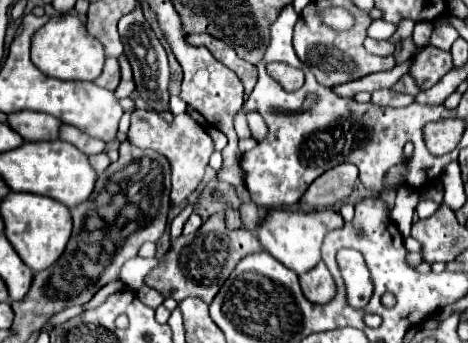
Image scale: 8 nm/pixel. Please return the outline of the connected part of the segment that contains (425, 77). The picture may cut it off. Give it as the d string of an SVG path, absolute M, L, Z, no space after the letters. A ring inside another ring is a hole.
M426 45L422 47L420 53L414 55L408 73L412 75L416 85L424 91L436 85L440 77L444 77L450 69L452 69L452 55L448 51Z

